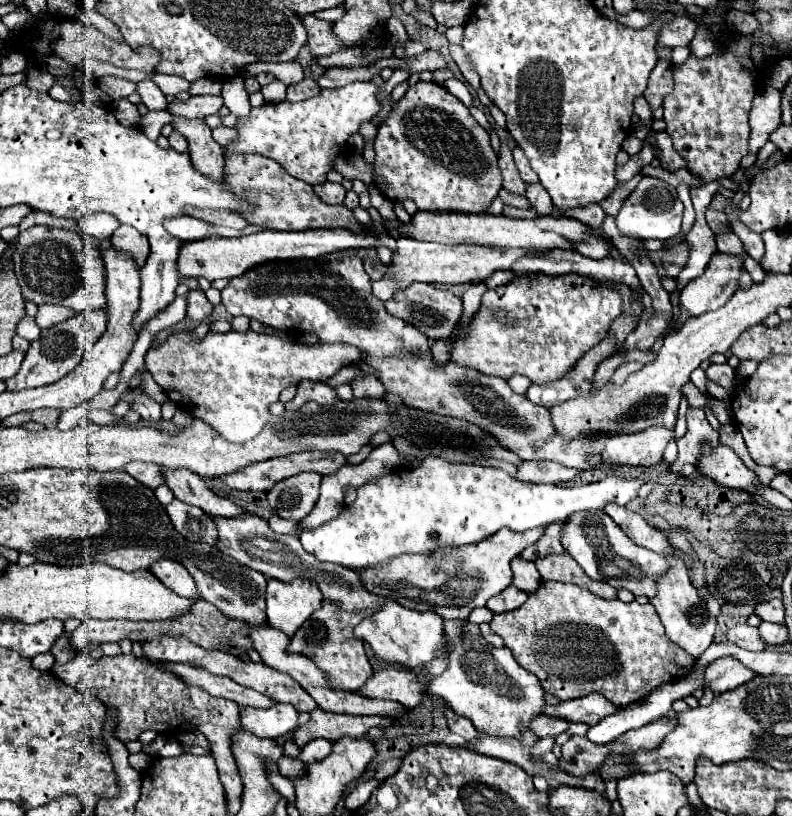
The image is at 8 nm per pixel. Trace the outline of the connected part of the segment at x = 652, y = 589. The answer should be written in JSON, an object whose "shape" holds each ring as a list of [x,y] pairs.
{"shape":[[[580,511],[572,515],[564,525],[562,543],[590,579],[604,581],[616,589],[628,589],[636,597],[656,597],[656,579],[662,577],[670,567],[664,555],[648,551],[628,539],[626,533],[604,511]]]}

